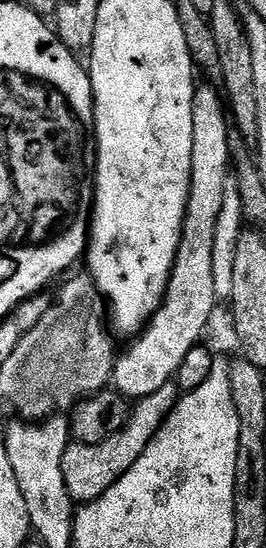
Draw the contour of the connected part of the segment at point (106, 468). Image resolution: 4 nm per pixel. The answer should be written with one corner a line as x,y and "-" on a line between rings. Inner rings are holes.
175,382
162,385
162,389
135,400
128,416
128,424
106,441
98,445
69,442
62,459
62,475
66,477
66,489
73,504
93,503
95,499
102,497
102,493
106,493
106,489
110,489
110,485
114,485
118,477
122,477
126,469
130,469
130,465
134,465
134,461
138,461
138,457
146,453
146,445
154,441
154,433
158,433
166,417
170,417
170,413
178,405
181,394

